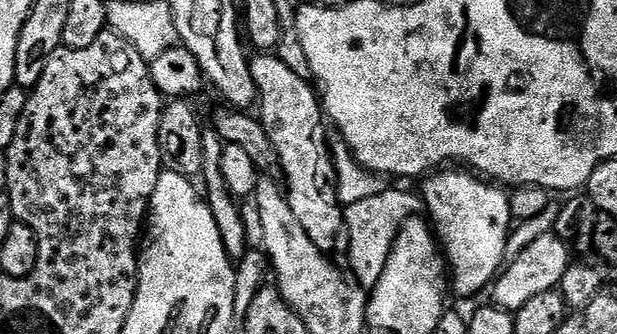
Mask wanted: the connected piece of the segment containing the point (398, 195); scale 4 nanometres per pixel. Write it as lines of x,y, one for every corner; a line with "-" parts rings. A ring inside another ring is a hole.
389,189
386,192
377,193
374,197
356,201
355,204
348,204
344,208
347,233
350,238
350,243
344,250
344,255
350,258
349,274
354,277
362,277
358,275
377,277
382,275
386,268
390,250
394,248
394,242
403,223
411,217
421,216
424,204
421,194
414,192
413,195
410,191

